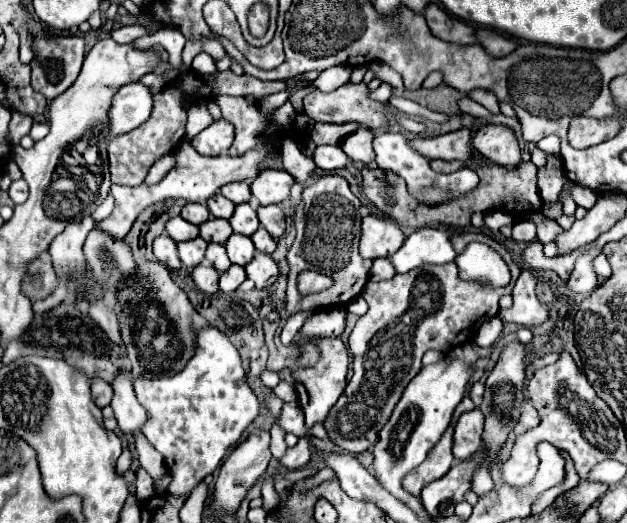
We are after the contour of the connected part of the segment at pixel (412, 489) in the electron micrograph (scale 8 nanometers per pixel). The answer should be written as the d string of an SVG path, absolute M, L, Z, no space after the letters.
M466 396L466 398L462 400L462 404L454 410L452 422L450 422L450 426L442 435L440 442L428 452L426 460L424 460L418 468L414 468L414 472L408 472L408 476L404 476L404 480L402 480L404 490L408 490L408 492L414 494L414 496L420 496L420 490L422 490L426 484L434 482L436 478L442 478L442 476L452 468L452 464L454 464L454 456L452 456L453 432L456 426L456 420L458 420L464 412L468 412L468 410L472 410L472 408L474 408L474 404L472 404L472 400Z

